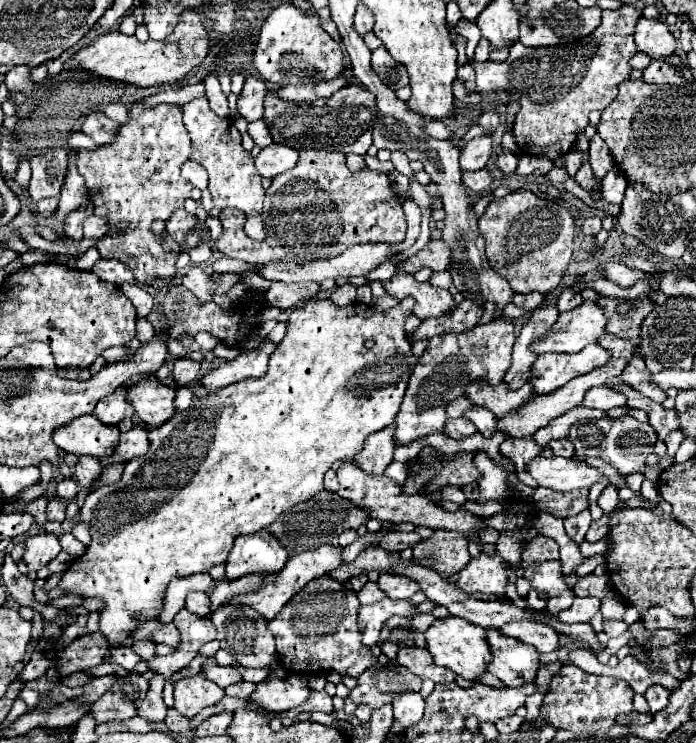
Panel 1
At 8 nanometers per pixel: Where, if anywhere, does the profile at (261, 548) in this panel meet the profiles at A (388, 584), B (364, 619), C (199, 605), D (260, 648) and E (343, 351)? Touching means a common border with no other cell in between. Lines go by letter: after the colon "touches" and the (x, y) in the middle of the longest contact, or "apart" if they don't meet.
A: apart
B: apart
C: apart
D: apart
E: touches (240, 536)

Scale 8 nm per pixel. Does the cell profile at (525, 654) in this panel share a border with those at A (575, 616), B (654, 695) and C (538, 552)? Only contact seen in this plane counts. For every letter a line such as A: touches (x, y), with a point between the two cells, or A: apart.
A: apart
B: apart
C: apart

